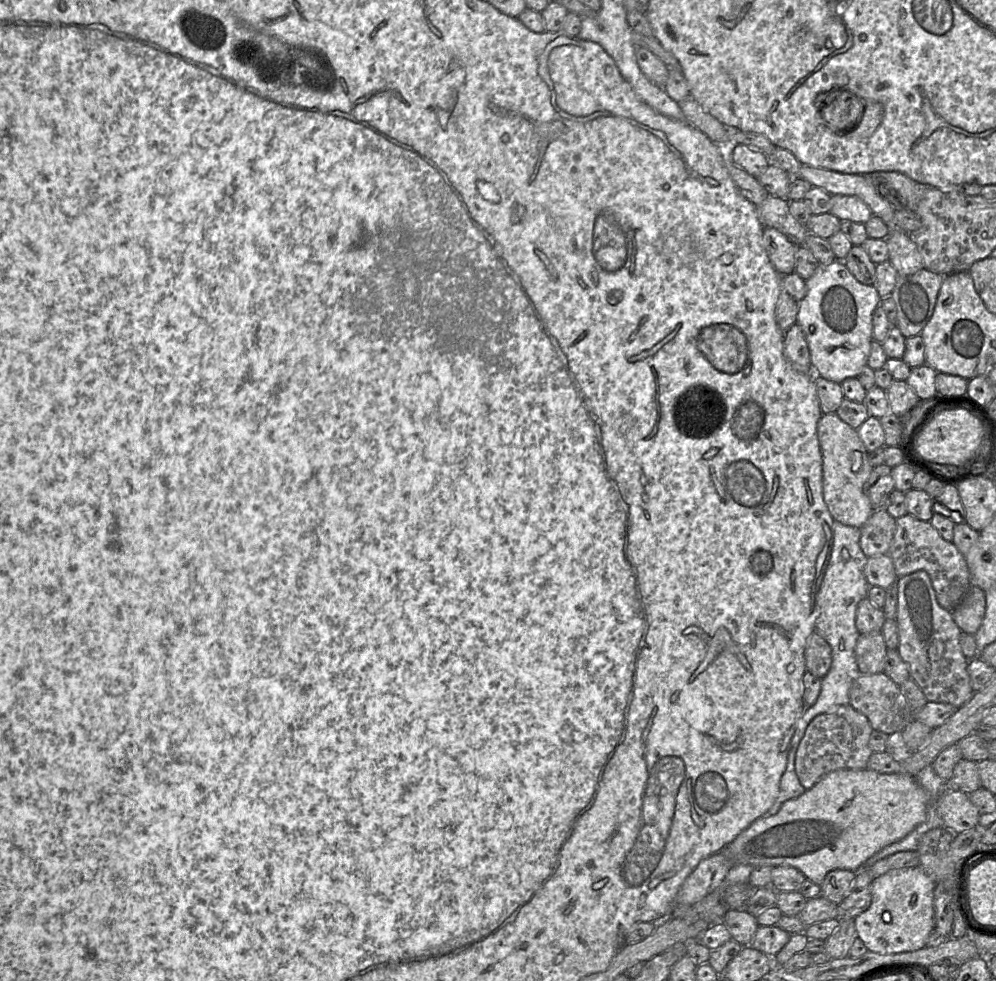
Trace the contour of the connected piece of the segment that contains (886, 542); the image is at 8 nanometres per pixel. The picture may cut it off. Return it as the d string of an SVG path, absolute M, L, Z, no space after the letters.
M875 509L861 528L860 547L867 557L888 554L896 519L886 509Z

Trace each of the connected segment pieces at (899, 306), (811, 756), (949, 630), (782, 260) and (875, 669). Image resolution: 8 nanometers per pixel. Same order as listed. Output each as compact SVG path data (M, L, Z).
M928 269L897 275L891 297L896 305L895 326L904 338L921 335L931 319L944 276Z
M849 704L814 717L795 755L795 772L801 785L807 790L832 771L865 768L873 752L869 747L872 731L868 719Z
M925 571L899 577L896 584L897 651L908 666L910 678L918 684L928 701L948 703L960 708L975 692L968 674L969 660L960 645L962 631L953 618L953 612L940 606L931 579Z
M775 228L763 229L763 246L775 270L782 276L790 274L795 268L797 247Z
M882 632L860 634L855 647L860 674L884 672L887 646Z

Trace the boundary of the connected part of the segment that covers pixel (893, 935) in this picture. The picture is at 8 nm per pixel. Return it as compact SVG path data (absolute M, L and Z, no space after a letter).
M920 866L894 869L875 878L871 885L869 908L854 918L856 937L861 939L868 951L881 955L913 952L927 946L927 940L935 928L934 889L935 879Z

